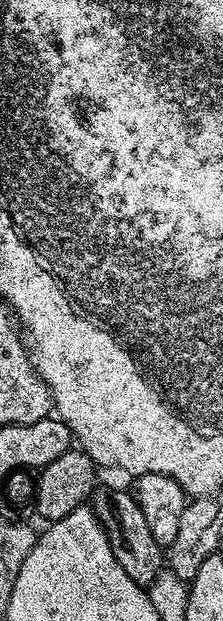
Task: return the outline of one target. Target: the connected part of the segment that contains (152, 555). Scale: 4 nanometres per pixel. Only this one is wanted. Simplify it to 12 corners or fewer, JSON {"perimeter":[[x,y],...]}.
{"perimeter":[[100,486],[89,506],[117,565],[150,588],[164,548],[130,490]]}

